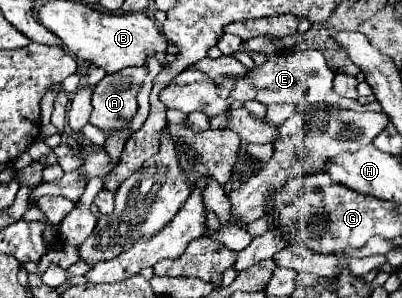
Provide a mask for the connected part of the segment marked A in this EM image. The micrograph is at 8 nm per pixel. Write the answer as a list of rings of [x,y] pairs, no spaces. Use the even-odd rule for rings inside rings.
[[[131,66],[115,74],[107,74],[93,90],[93,112],[91,112],[89,122],[101,128],[103,132],[125,128],[137,114],[137,94],[145,78],[147,78],[147,66]]]

